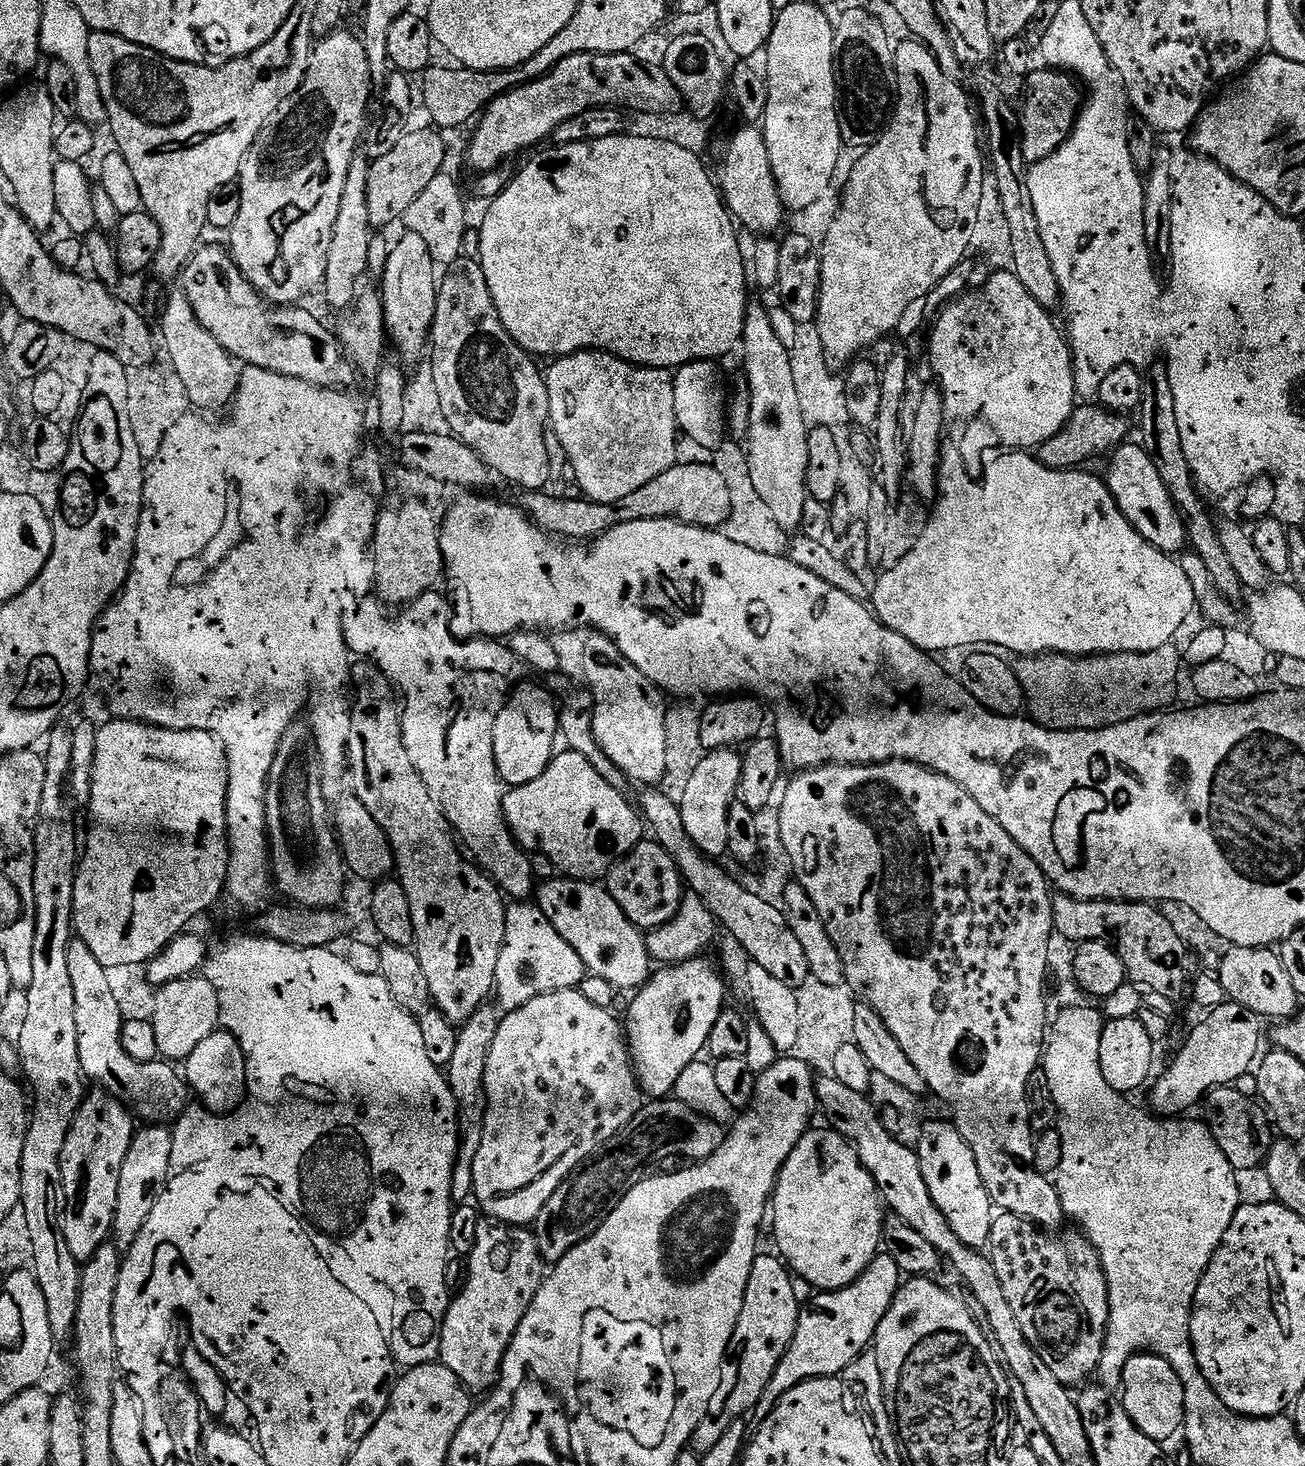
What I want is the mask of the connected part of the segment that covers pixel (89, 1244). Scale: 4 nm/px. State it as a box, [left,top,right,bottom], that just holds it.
[60,1090,134,1262]

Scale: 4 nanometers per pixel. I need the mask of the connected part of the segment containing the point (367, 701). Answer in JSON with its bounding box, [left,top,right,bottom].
[346,663,506,1026]

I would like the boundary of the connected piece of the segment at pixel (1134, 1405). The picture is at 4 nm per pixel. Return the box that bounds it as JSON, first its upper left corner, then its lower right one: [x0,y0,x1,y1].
[1122,1352,1184,1442]

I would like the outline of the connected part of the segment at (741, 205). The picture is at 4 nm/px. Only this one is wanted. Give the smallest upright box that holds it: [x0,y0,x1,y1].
[714,126,786,234]

